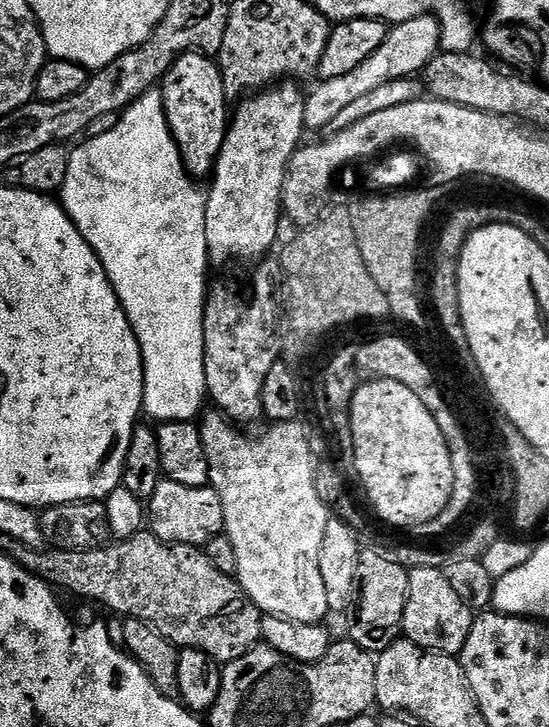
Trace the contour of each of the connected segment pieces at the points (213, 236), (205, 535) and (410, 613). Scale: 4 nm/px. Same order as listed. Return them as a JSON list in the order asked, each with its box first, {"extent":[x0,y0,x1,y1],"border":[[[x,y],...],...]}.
[{"extent":[206,82,306,265],"border":[[[281,82],[275,86],[269,86],[255,94],[249,95],[247,98],[241,99],[239,101],[238,107],[240,109],[235,109],[234,115],[231,117],[229,126],[228,126],[228,133],[226,134],[226,138],[222,142],[222,150],[218,154],[218,158],[216,159],[216,171],[212,173],[210,177],[210,183],[212,183],[212,189],[209,187],[206,192],[206,199],[208,202],[208,205],[206,206],[206,242],[208,243],[208,259],[211,261],[213,265],[216,264],[228,264],[231,262],[231,260],[252,260],[255,258],[255,256],[264,256],[267,254],[268,251],[271,250],[272,247],[276,244],[276,235],[280,232],[280,204],[282,208],[282,201],[285,199],[284,194],[284,186],[288,179],[288,166],[292,163],[293,156],[296,155],[298,149],[301,147],[302,141],[300,139],[303,138],[304,135],[306,135],[306,129],[304,126],[304,102],[306,99],[305,93],[302,91],[300,93],[300,88],[298,85],[299,83],[296,82]]]},{"extent":[146,479,224,549],"border":[[[161,479],[158,490],[146,501],[146,524],[150,531],[167,544],[189,544],[203,549],[224,531],[222,498],[210,486],[182,486],[182,482]]]},{"extent":[403,568,474,657],"border":[[[413,568],[408,573],[408,597],[406,598],[406,610],[404,611],[403,635],[410,642],[414,642],[420,648],[428,652],[441,652],[444,656],[459,657],[460,651],[466,646],[466,638],[472,629],[474,619],[473,609],[458,598],[458,594],[450,582],[446,582],[446,574],[438,568]]]}]

